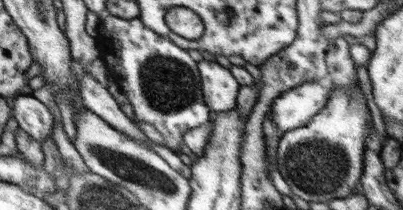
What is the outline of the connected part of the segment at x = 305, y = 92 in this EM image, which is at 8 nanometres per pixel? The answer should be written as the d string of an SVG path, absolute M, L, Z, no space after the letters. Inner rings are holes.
M319 81L307 82L286 91L271 106L274 127L277 127L281 135L304 127L327 105L331 96L331 86Z

